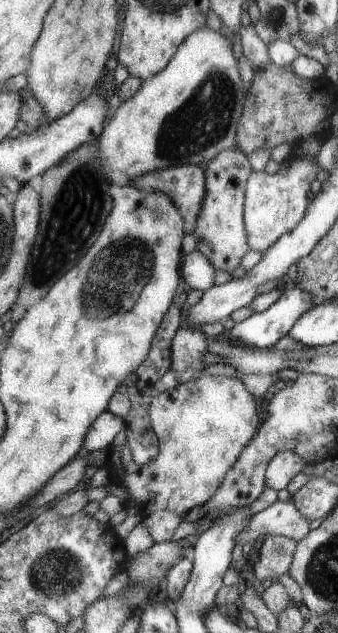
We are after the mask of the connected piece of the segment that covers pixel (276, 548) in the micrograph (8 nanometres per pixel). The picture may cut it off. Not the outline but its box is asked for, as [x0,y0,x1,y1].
[253,535,297,581]

